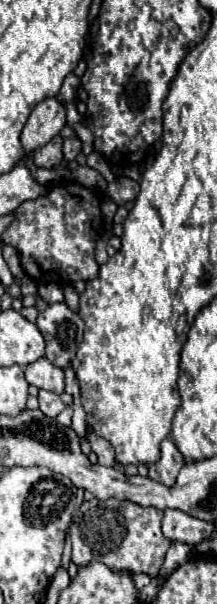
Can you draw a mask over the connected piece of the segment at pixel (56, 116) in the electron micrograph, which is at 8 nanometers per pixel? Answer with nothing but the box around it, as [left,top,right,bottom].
[21,99,65,153]

